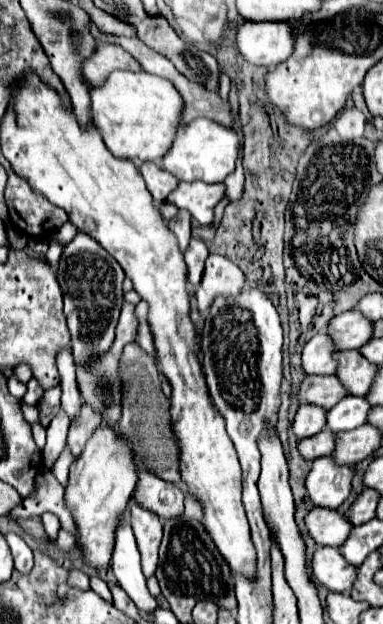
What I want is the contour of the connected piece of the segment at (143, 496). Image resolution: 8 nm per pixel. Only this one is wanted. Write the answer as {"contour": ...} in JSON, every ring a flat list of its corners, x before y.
{"contour":[[139,469,139,481,131,497,133,503,157,513,163,519,173,519,183,513,183,497,185,495,177,485]]}

